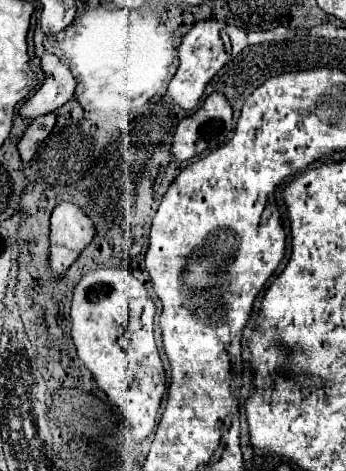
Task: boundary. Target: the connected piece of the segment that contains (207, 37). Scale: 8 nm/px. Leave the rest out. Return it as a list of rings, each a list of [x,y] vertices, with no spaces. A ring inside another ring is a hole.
[[[202,20],[202,22],[196,22],[192,26],[192,30],[182,38],[182,44],[178,48],[180,66],[178,66],[176,74],[172,76],[172,80],[168,84],[168,94],[184,108],[184,116],[191,113],[185,110],[192,110],[200,102],[200,96],[202,96],[206,84],[216,76],[216,72],[234,54],[240,52],[238,48],[244,48],[248,44],[246,38],[248,38],[248,34],[240,34],[238,28],[232,28],[232,26],[228,26],[224,22],[218,22],[218,20]]]

